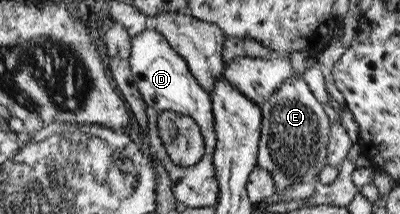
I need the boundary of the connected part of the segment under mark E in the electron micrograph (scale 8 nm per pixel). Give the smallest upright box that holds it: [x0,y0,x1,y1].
[256,52,330,194]

